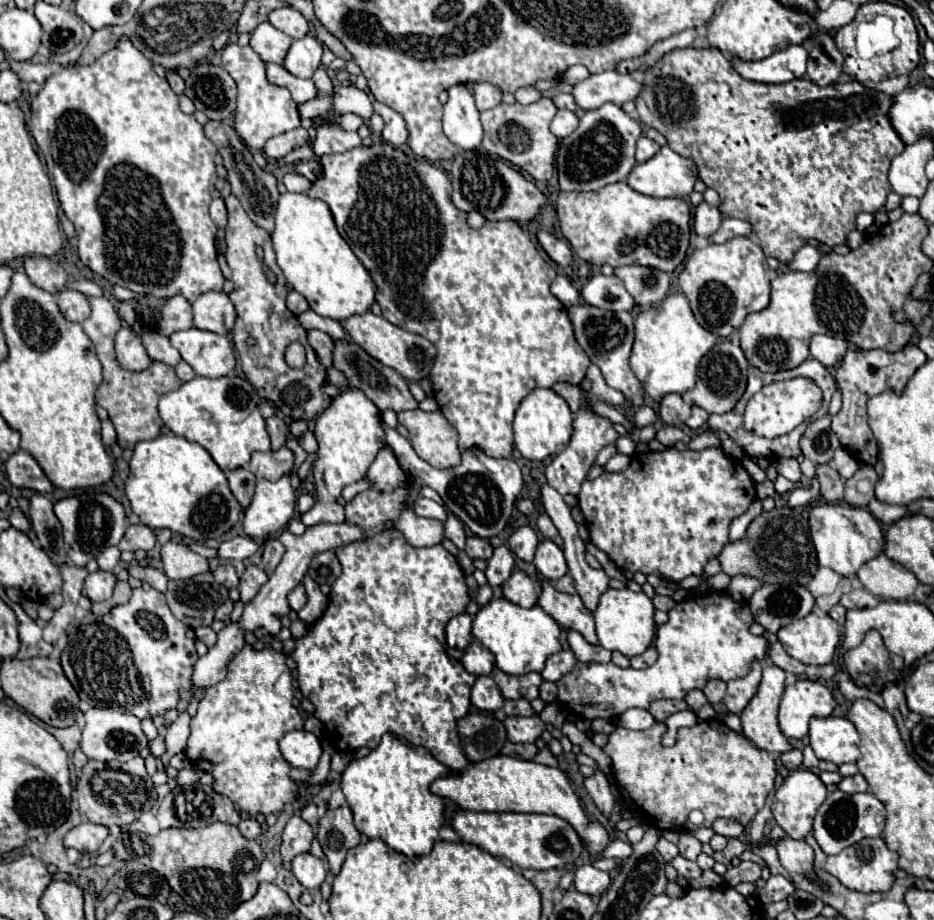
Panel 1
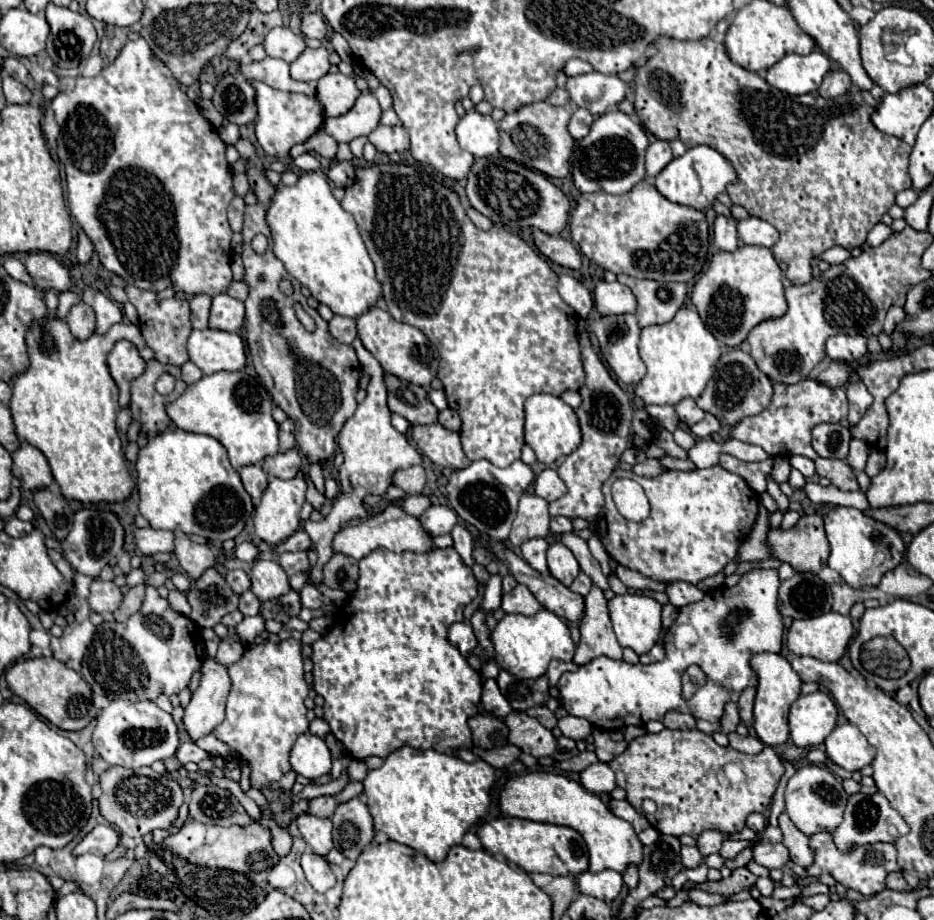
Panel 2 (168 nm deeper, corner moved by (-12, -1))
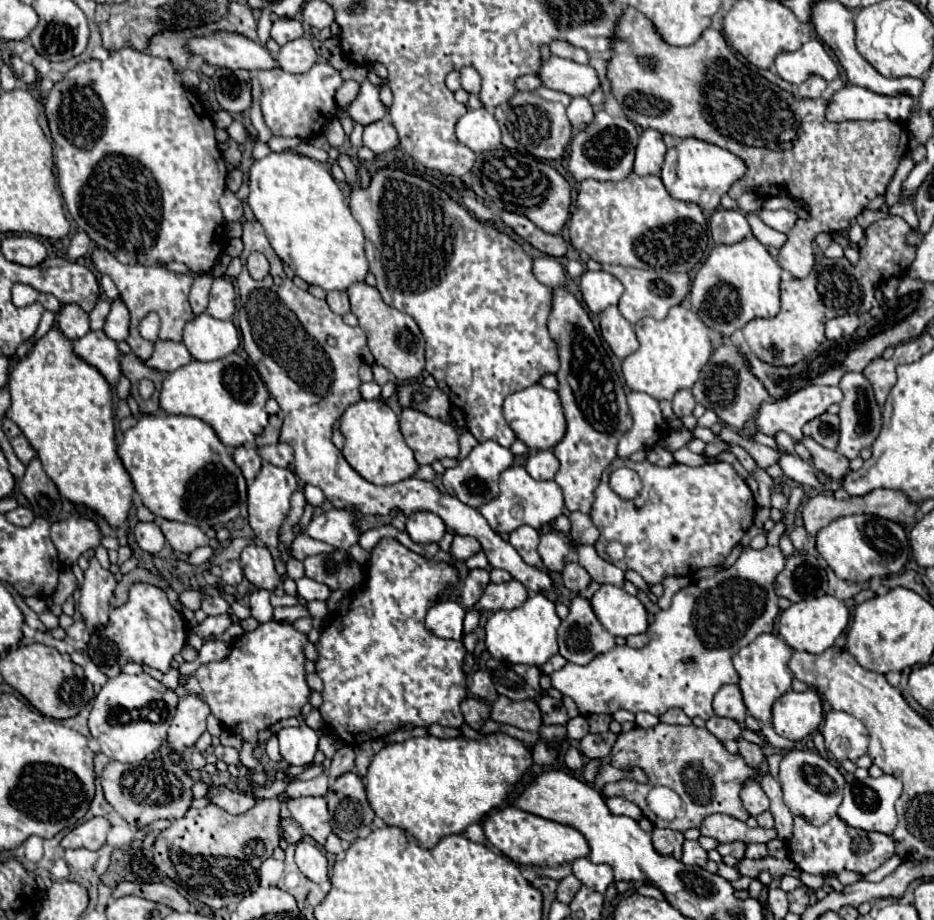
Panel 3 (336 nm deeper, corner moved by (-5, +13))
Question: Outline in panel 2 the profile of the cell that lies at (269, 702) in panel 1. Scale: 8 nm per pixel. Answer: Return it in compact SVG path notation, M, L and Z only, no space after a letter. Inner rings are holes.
M286 639L280 645L272 641L250 645L242 659L228 667L232 689L226 701L226 719L212 731L216 739L226 743L240 759L250 765L250 785L268 801L278 801L282 789L272 789L270 783L280 781L290 767L290 751L300 733L308 731L306 697L308 687L304 681L300 641Z

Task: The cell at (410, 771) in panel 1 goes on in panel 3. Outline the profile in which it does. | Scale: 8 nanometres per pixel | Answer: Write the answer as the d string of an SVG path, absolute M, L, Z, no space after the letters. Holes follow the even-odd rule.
M503 733L487 735L479 741L467 737L411 737L405 743L391 743L383 747L373 757L367 773L367 797L379 819L411 833L421 847L431 849L439 843L441 837L463 833L469 825L483 821L487 813L501 807L507 801L511 789L521 781L531 765L531 747L527 747L521 739Z

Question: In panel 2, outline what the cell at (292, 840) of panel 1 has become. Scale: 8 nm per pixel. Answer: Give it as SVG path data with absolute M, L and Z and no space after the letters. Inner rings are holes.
M310 813L298 817L298 829L306 845L312 847L316 855L326 855L332 849L332 823L330 819L320 819Z

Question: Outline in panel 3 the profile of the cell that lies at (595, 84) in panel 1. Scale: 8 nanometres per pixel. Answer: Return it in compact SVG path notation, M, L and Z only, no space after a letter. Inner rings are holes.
M555 55L541 61L541 69L537 75L545 83L545 87L553 91L563 91L569 97L589 97L599 87L597 73L591 65L579 65L575 61Z

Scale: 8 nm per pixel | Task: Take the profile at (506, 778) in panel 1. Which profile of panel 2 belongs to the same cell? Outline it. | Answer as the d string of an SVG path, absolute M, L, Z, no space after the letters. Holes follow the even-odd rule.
M534 771L518 777L508 777L506 785L498 793L498 807L504 815L542 821L542 823L556 823L568 825L576 829L584 841L588 843L590 853L590 873L598 873L604 869L614 869L622 873L628 863L640 863L642 859L642 843L638 841L636 831L632 825L616 817L596 793L586 791L580 783L566 775L548 773L548 771Z

